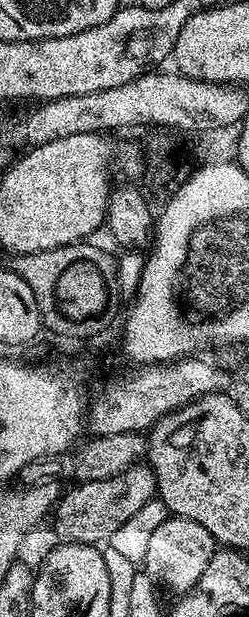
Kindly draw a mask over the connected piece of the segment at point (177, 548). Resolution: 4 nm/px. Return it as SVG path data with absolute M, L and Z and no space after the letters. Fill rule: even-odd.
M171 516L151 534L142 569L163 590L166 588L175 595L183 595L200 579L215 550L216 544L208 529L204 529L198 522Z

